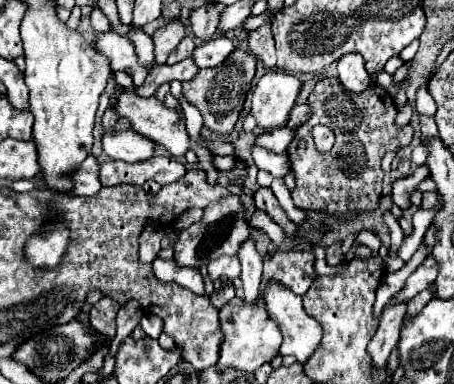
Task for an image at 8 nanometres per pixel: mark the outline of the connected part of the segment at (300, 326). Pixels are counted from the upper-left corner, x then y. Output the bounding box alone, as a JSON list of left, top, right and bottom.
[262,280,322,362]

